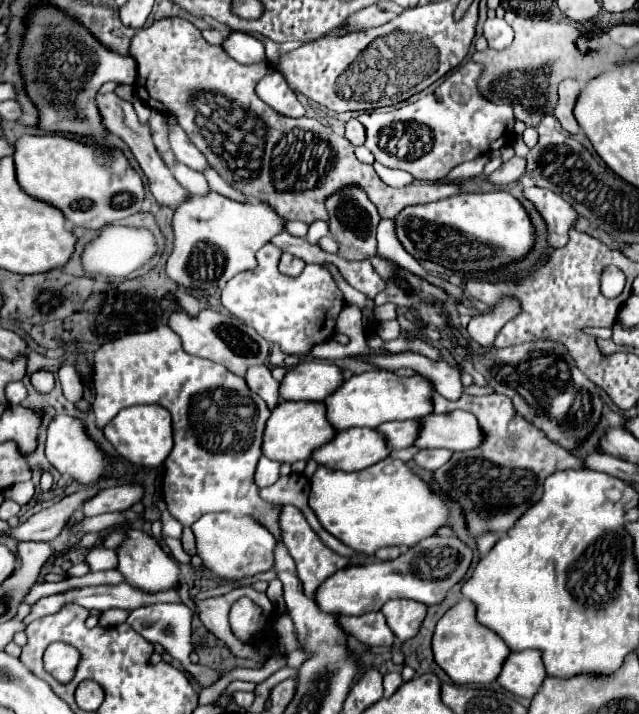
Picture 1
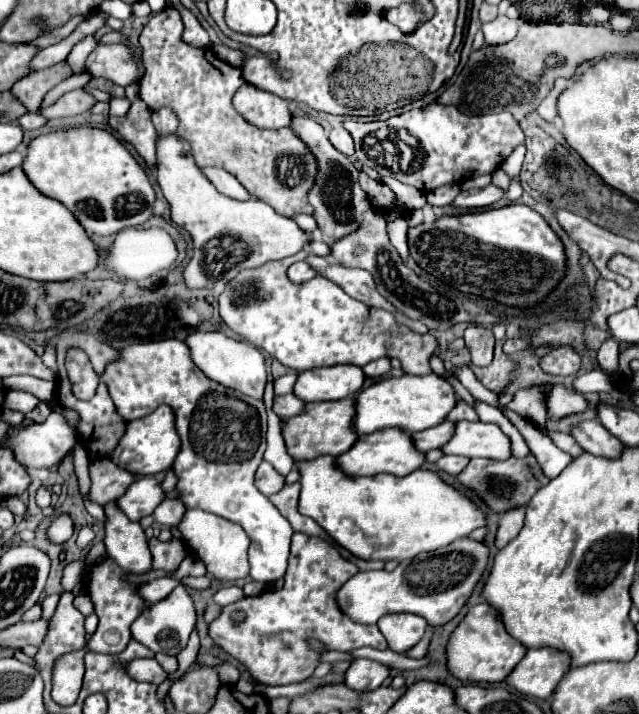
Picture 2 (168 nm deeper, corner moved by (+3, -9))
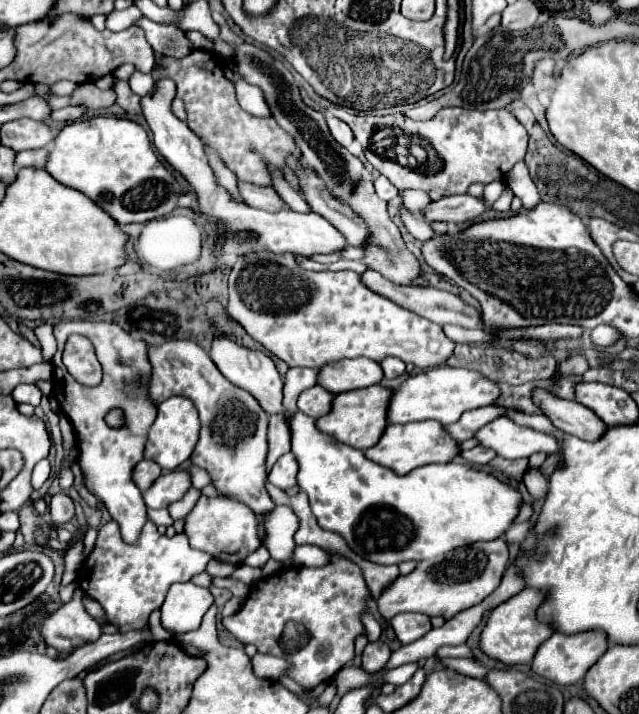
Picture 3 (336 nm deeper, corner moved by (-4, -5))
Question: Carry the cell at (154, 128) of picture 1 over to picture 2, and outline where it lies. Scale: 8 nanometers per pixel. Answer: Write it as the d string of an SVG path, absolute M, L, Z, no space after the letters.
M171 108L155 110L151 114L151 122L153 122L157 132L175 132L177 126L179 126L179 120L177 120L177 116L175 116L175 112Z

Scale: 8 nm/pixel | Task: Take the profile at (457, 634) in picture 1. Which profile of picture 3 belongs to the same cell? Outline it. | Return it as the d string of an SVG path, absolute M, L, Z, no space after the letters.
M526 588L522 592L518 592L516 596L508 598L506 602L498 604L490 616L488 622L480 634L480 648L486 656L506 664L506 666L516 666L516 664L530 664L538 646L552 636L552 630L546 624L536 622L534 618L534 610L540 604L542 594L538 590Z

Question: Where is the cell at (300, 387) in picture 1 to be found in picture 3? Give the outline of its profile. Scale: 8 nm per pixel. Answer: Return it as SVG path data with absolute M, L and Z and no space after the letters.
M352 358L352 360L338 360L336 364L324 364L316 378L324 390L332 394L374 386L382 380L382 368L378 362L368 358Z

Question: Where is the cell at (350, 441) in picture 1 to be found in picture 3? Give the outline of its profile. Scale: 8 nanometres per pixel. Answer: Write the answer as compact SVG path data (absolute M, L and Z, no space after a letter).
M434 420L410 422L410 424L388 424L382 438L376 446L368 448L364 454L372 458L372 462L394 470L396 474L408 474L414 468L434 464L434 462L450 462L458 456L458 444L442 430L442 426Z

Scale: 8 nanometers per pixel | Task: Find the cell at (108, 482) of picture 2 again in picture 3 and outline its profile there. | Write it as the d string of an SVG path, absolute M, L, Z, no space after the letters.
M142 460L134 468L134 484L138 484L138 488L144 492L152 484L152 480L156 480L160 474L162 474L162 470L160 470L160 466L156 462Z

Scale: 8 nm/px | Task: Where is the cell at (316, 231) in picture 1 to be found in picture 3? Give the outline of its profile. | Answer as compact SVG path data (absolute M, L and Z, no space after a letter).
M272 172L272 176L274 176L274 188L280 194L280 198L288 204L288 208L292 208L296 212L310 212L308 202L304 200L304 196L300 196L298 190L288 186L288 182L282 178L280 172Z

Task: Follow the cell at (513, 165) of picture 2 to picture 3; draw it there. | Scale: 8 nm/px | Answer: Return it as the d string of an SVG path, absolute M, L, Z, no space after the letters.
M516 162L512 172L506 176L506 184L512 188L512 192L522 200L524 208L534 208L540 202L536 184L532 182L528 168L524 162Z

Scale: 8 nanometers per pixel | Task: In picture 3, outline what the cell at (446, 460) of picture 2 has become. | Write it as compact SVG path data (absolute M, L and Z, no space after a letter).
M476 446L476 448L470 448L470 450L464 450L462 454L462 460L466 460L468 464L488 464L496 454L490 450L490 448L482 448L482 446Z

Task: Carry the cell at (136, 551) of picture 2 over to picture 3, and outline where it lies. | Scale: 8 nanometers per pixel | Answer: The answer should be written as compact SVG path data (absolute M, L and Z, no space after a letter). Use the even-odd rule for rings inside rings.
M58 322L54 326L54 334L58 340L58 352L52 358L54 368L54 398L58 400L62 412L70 418L76 440L78 440L78 464L86 476L86 488L100 496L110 512L112 520L118 522L120 534L126 544L136 544L140 538L142 526L148 522L146 506L140 490L132 482L132 468L142 460L142 450L146 442L148 428L156 418L156 406L146 398L146 380L150 376L150 364L146 358L146 344L142 340L130 338L116 322ZM70 334L82 334L92 340L96 348L96 356L102 364L104 378L112 378L112 384L100 382L96 388L86 388L78 384L62 364L64 342ZM112 408L122 408L126 416L126 426L120 430L112 430L106 426L104 416Z

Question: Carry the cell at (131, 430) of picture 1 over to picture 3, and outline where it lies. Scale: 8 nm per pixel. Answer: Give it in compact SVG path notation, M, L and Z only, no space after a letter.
M182 396L168 398L166 402L158 406L158 416L148 432L148 440L144 446L144 458L154 460L162 470L178 468L190 458L198 440L198 430L200 430L200 420L198 420L198 412L194 404Z

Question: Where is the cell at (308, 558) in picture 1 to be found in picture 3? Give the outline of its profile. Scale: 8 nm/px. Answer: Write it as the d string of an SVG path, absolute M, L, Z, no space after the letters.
M328 554L330 562L326 566L300 566L300 568L286 568L276 572L270 578L264 578L254 586L244 602L244 606L230 618L226 618L222 624L236 640L242 644L254 644L260 654L270 654L286 660L290 666L286 670L286 676L296 680L302 688L312 690L314 686L330 680L344 664L348 664L354 658L354 642L358 636L366 634L366 628L362 624L362 614L368 612L368 596L370 590L364 584L364 574L360 572L360 566L346 556L340 554Z

